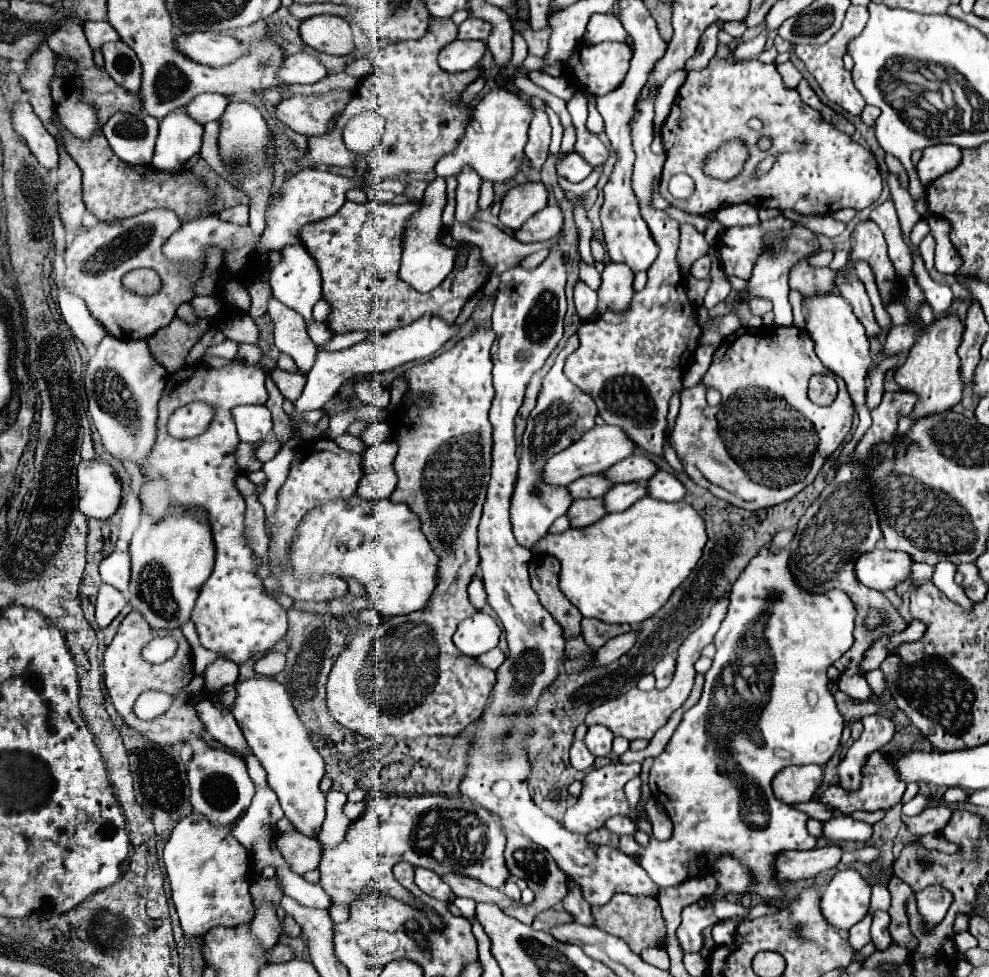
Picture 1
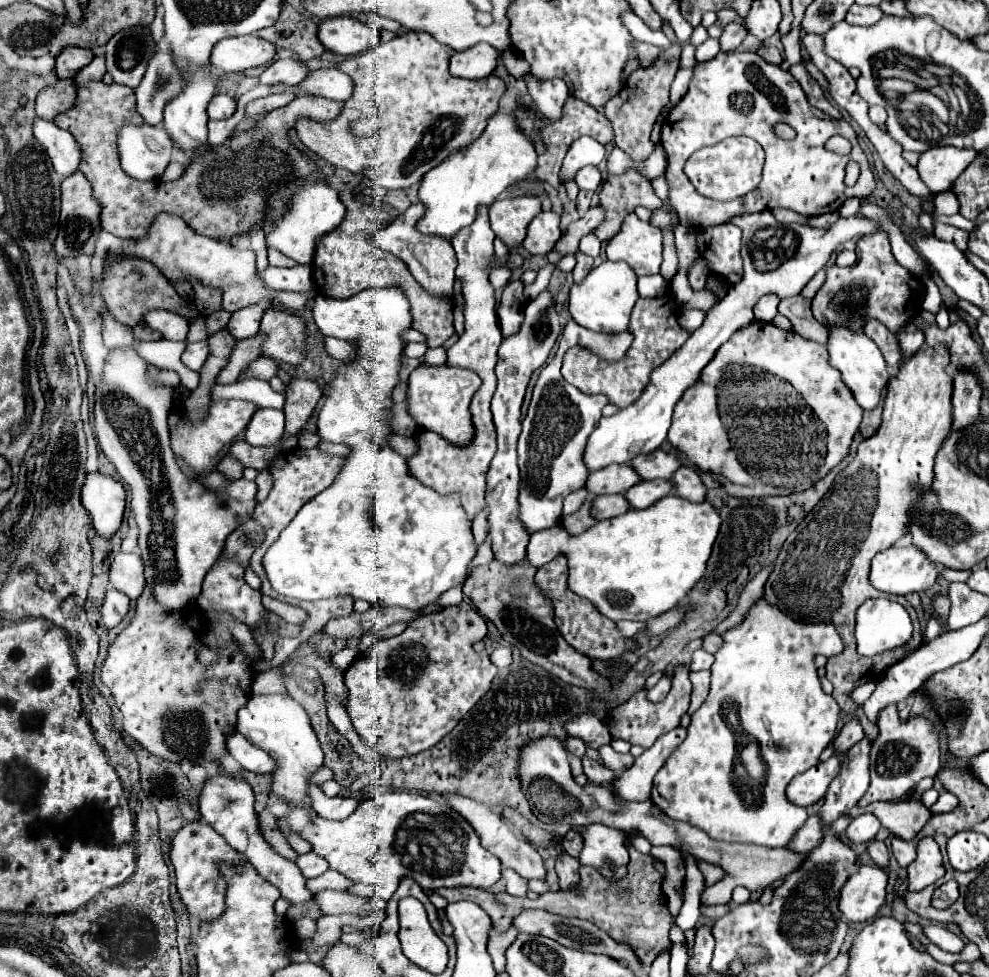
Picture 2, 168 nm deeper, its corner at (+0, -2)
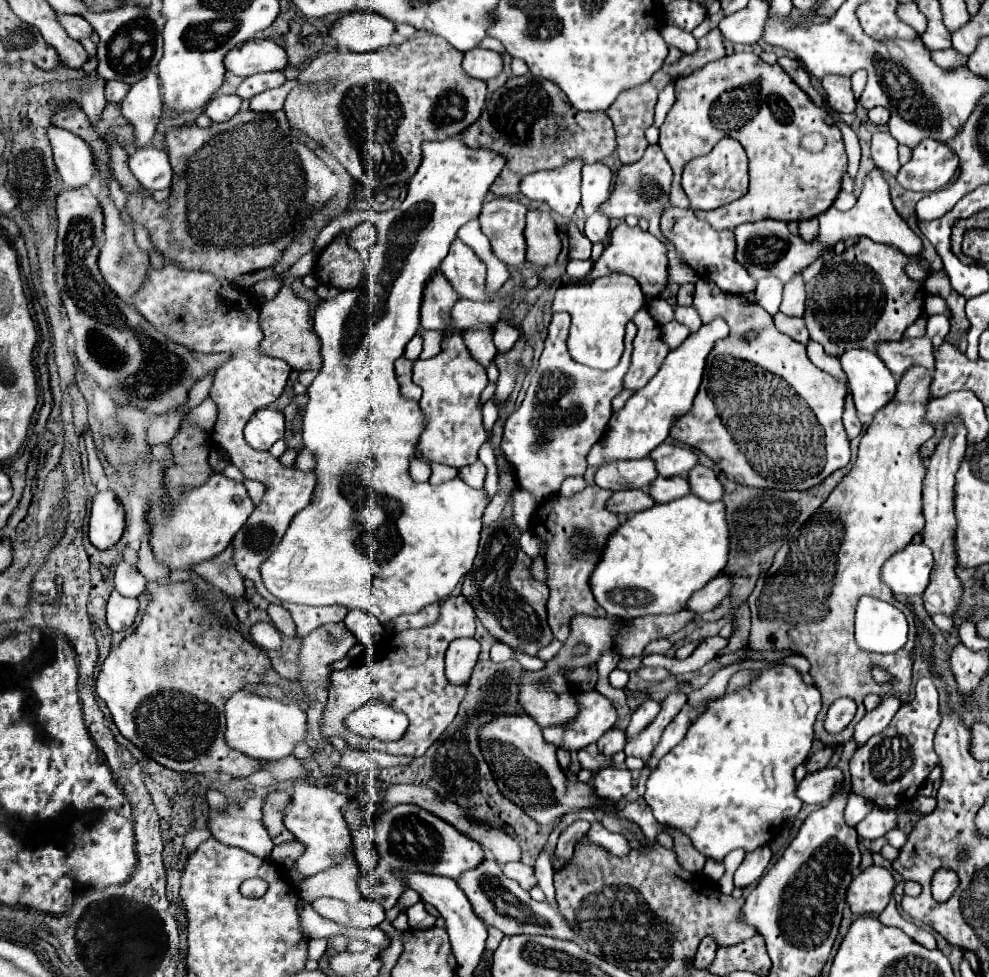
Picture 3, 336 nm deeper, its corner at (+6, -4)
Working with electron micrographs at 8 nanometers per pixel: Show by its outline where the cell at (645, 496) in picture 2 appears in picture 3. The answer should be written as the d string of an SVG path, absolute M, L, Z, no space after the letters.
M670 476L670 478L656 478L650 488L648 488L648 494L654 498L654 502L670 502L670 500L676 500L676 498L682 498L690 492L690 486L688 486L688 480L682 478L682 476Z

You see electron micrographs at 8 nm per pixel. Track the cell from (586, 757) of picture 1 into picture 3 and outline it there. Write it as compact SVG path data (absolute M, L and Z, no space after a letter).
M604 768L594 774L592 784L598 796L604 796L606 800L618 804L624 802L632 792L632 772L618 768Z

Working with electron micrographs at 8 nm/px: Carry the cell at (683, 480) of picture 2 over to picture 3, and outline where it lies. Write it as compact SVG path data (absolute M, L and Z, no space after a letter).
M694 466L688 472L688 482L690 482L692 494L696 494L698 498L702 498L706 502L716 502L722 496L722 486L720 486L718 478L714 476L712 470L708 470L704 466Z

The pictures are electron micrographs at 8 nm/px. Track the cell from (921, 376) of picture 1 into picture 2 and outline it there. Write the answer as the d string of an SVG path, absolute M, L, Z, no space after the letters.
M924 344L916 354L912 354L898 370L898 374L888 384L888 396L884 402L882 412L882 424L876 430L874 436L868 440L862 440L858 446L856 458L836 476L834 486L830 492L816 504L816 508L798 524L798 528L788 536L784 542L776 562L774 570L768 576L768 582L764 586L764 598L778 606L784 614L798 622L832 622L844 642L842 654L836 654L834 658L828 658L826 662L826 678L834 684L834 700L838 702L842 714L852 714L860 706L850 698L850 692L856 686L862 686L866 682L878 682L882 680L882 674L894 666L894 662L900 662L904 656L914 652L922 646L922 628L916 610L910 608L910 616L914 620L914 636L910 648L898 648L894 652L882 652L872 658L860 656L856 652L856 640L854 640L854 618L856 610L862 602L868 598L886 596L884 592L876 590L870 584L870 562L872 558L894 546L906 532L912 516L908 514L916 500L922 498L926 490L930 490L934 480L934 458L940 450L942 442L950 434L952 424L952 376L948 372L950 366L950 352L946 346L928 346Z

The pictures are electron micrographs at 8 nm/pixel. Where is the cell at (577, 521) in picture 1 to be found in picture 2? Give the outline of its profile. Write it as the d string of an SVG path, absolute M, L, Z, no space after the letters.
M612 494L612 496L596 496L592 500L592 516L596 520L614 518L630 510L630 502L624 494Z

